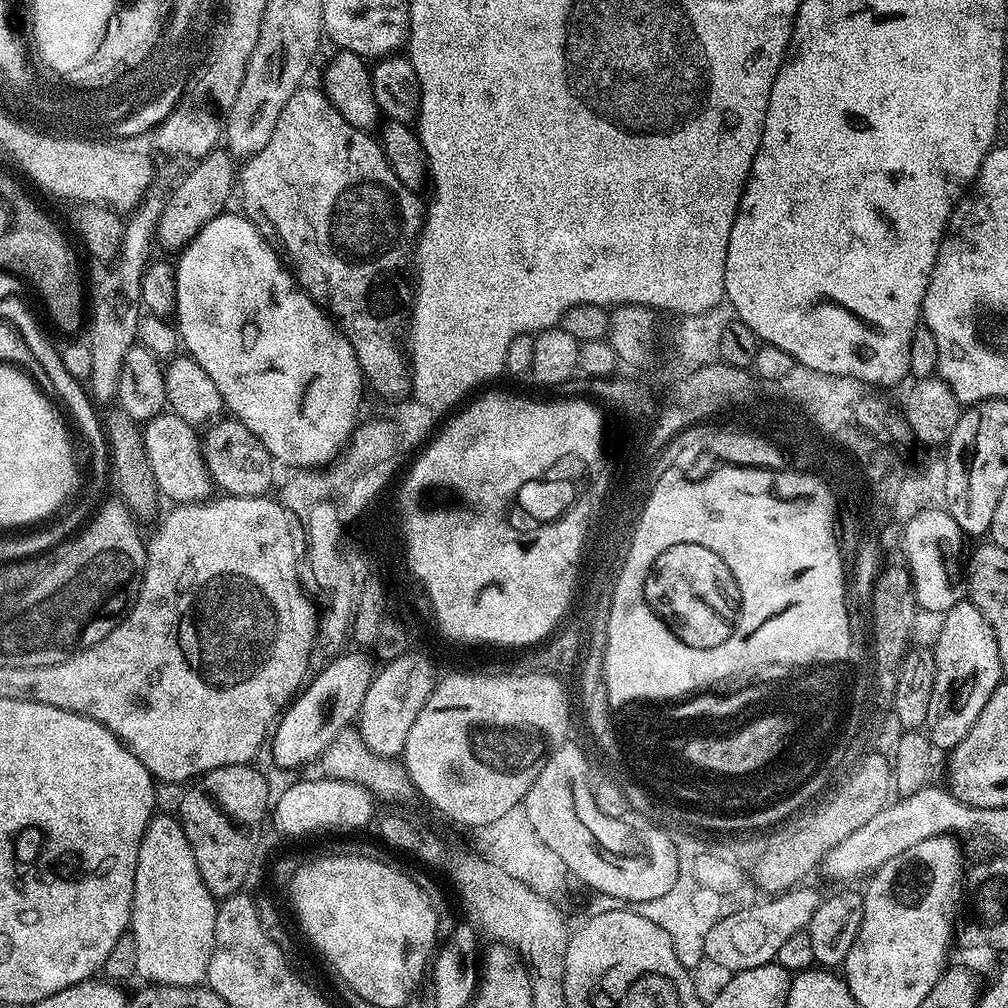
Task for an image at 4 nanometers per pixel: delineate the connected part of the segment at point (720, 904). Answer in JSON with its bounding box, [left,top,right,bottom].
[630,883,754,970]

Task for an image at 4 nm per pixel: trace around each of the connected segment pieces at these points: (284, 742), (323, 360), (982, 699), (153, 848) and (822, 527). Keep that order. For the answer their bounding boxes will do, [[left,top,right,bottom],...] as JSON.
[[270,651,374,770],[174,214,366,470],[926,602,1002,750],[130,814,218,988],[605,464,848,696]]

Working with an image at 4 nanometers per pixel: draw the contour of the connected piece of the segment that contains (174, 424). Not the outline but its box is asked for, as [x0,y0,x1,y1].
[142,414,214,505]

